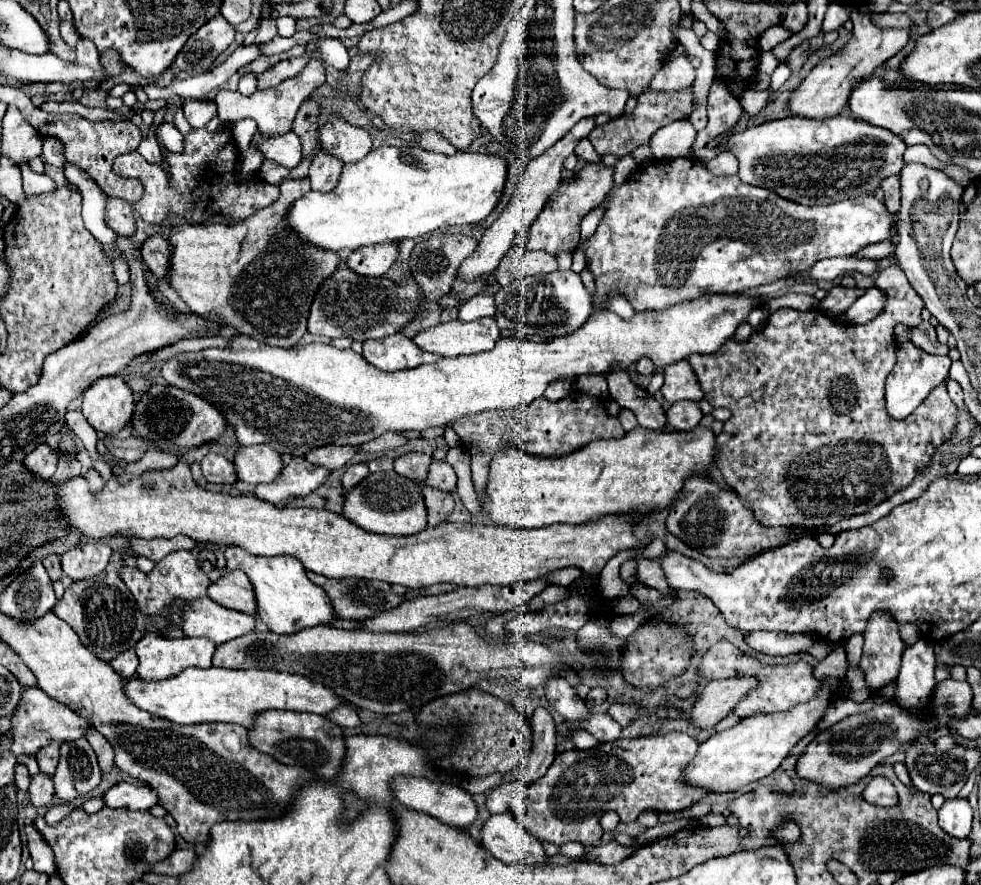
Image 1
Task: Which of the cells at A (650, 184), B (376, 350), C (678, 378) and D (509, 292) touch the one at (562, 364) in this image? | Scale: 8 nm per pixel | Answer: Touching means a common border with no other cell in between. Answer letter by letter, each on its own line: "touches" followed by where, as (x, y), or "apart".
A: touches (688, 301)
B: touches (396, 370)
C: touches (674, 362)
D: touches (575, 330)

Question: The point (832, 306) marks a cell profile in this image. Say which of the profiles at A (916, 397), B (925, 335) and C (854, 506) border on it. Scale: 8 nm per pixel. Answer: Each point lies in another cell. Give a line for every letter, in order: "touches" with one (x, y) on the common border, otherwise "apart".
A: apart
B: apart
C: touches (825, 314)

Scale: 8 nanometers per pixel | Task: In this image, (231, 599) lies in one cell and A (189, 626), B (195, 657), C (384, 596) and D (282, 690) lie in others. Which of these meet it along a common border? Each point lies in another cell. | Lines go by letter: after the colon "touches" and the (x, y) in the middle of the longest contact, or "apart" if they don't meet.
A: touches (227, 608)
B: apart
C: apart
D: apart

